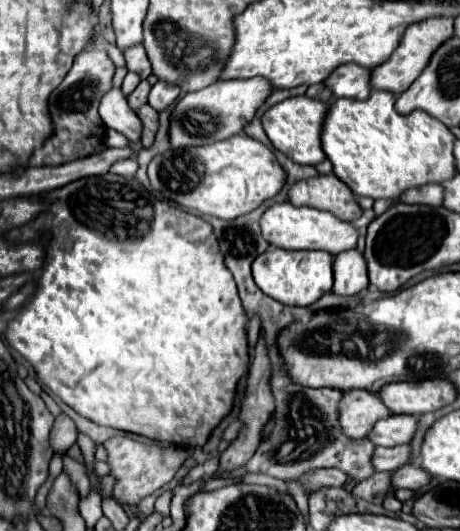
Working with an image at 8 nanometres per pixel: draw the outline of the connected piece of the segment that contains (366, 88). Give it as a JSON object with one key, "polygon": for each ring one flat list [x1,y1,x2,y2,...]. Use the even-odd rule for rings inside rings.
{"polygon":[[343,64,339,66,327,80,325,86,333,92,335,98,355,98,365,100,371,94,369,70,357,64]]}

